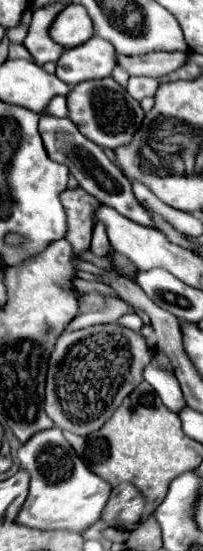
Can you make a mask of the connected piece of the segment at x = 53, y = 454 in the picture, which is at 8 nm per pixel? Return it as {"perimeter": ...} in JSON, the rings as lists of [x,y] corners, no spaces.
{"perimeter":[[[59,428],[35,432],[31,440],[19,446],[17,458],[21,462],[21,468],[27,470],[31,476],[29,496],[19,512],[17,522],[41,530],[67,528],[81,532],[83,528],[99,520],[99,514],[111,494],[111,486],[99,476],[95,476],[79,460],[79,456],[71,448],[71,444],[63,438]]]}

